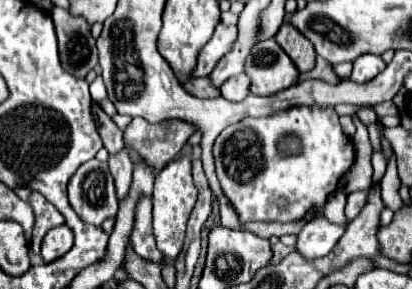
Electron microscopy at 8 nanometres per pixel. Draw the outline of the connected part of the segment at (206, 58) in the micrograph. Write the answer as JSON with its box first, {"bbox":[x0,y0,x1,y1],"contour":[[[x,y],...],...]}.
{"bbox":[193,22,237,76],"contour":[[[219,22],[215,26],[215,32],[213,32],[211,40],[203,46],[203,50],[199,50],[197,66],[193,68],[193,74],[195,76],[211,74],[215,64],[229,52],[229,46],[235,38],[237,38],[237,26],[227,26],[227,24]]]}

